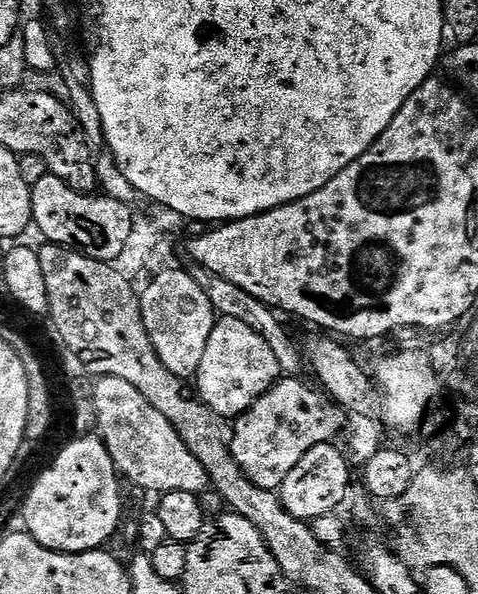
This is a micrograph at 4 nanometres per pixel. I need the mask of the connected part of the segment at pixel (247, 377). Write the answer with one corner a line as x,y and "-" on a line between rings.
222,317
215,322
196,376
196,394
199,399
216,413
233,420
243,415
261,395
268,393
268,389
279,378
276,356
259,332
244,325
243,321

